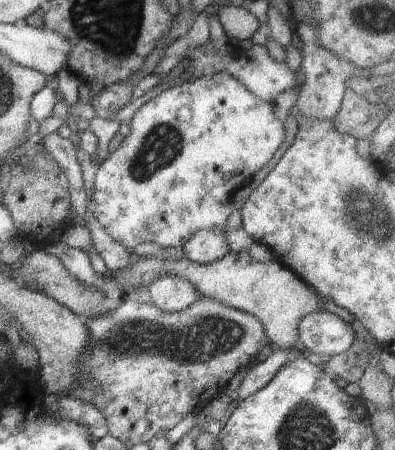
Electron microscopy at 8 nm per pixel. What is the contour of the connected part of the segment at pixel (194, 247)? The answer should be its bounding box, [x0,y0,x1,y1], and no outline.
[181,230,229,264]

